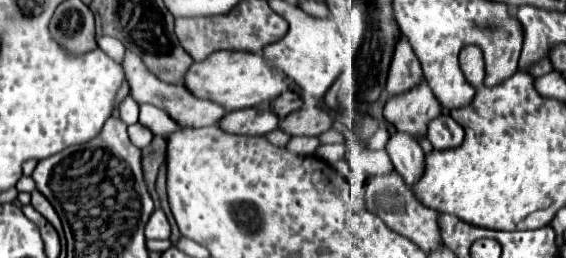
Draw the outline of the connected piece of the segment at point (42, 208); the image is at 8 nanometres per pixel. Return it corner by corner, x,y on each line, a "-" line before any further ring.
37,190
31,192
31,206
33,206
39,214
43,214
43,216
55,226
55,230
59,230
59,234
63,232
63,228
61,228
61,220
59,220
59,216
57,216
57,212
55,212
53,206
49,204
49,200
45,200

